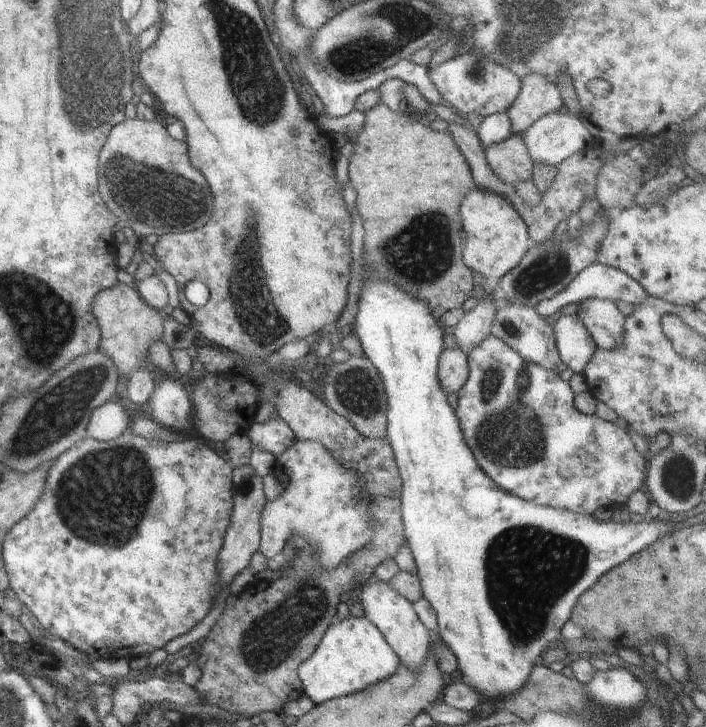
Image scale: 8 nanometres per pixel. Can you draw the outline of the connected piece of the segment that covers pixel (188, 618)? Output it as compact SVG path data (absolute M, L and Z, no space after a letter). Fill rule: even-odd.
M127 430L110 441L98 441L92 438L84 440L82 444L70 448L49 465L42 496L32 506L32 510L4 538L2 555L8 576L9 592L18 596L25 611L34 615L44 630L48 630L67 645L71 644L74 649L92 660L108 657L117 661L121 658L130 661L134 656L150 655L155 648L161 649L172 638L184 636L199 624L209 614L219 594L220 576L216 574L216 556L218 550L222 548L233 512L231 477L231 463L218 456L196 436L186 438L184 441L164 442L147 440Z

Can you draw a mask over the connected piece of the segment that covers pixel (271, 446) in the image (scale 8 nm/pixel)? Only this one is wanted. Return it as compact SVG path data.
M278 408L270 419L262 424L254 423L248 428L248 437L260 450L270 452L275 458L282 456L282 452L290 450L296 444L294 432L280 416Z

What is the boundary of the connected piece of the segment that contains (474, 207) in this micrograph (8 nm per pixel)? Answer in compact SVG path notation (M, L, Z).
M477 188L462 198L460 217L468 235L462 260L468 268L482 274L489 282L493 283L506 276L522 260L522 256L530 252L529 229L510 200Z

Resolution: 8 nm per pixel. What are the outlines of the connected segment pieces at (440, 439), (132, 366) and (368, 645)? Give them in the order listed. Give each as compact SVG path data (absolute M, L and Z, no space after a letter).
M362 268L362 276L364 276L364 290L360 291L358 300L357 300L357 313L356 318L354 318L354 324L353 324L353 333L358 336L362 348L364 349L364 356L372 362L372 365L376 370L378 370L378 374L380 374L381 380L385 387L385 394L387 395L387 414L386 414L386 420L387 420L387 426L388 426L388 437L387 442L390 444L394 457L395 462L397 465L398 473L400 474L401 479L401 494L400 494L400 500L402 502L401 504L401 512L402 512L402 526L404 528L404 534L405 534L405 542L407 546L410 548L410 551L412 552L414 562L417 567L417 576L418 580L421 585L421 592L423 594L423 598L425 600L428 600L428 603L433 607L434 612L436 612L437 616L437 629L436 632L439 634L439 637L443 641L444 645L447 647L447 650L451 651L454 654L454 657L457 659L459 671L462 674L463 682L466 682L468 686L472 686L473 690L476 690L482 698L484 698L484 703L493 705L495 704L495 707L497 708L496 711L502 709L500 707L500 700L502 698L506 698L506 696L514 696L514 694L520 694L522 690L524 690L524 686L528 684L528 678L530 678L530 672L532 672L532 666L534 664L541 664L542 654L548 650L548 648L555 644L560 639L560 630L568 622L568 620L571 620L570 614L574 612L574 606L577 606L577 601L588 588L593 588L594 584L600 580L600 576L604 576L606 572L610 573L610 570L612 568L615 568L616 566L619 566L620 564L623 564L630 556L633 556L636 554L636 552L640 552L640 550L644 550L644 548L648 548L650 544L654 544L656 540L660 540L662 536L666 536L666 534L670 534L670 532L676 532L676 529L678 527L678 524L682 523L685 519L688 519L690 517L683 518L682 520L677 519L668 519L668 520L651 520L651 519L643 519L639 522L632 522L632 520L629 520L628 523L626 522L614 522L612 520L604 520L599 521L598 519L595 519L593 516L582 516L582 514L574 514L574 512L570 512L570 510L563 510L562 508L552 508L552 506L541 506L538 504L534 504L534 502L531 502L530 500L522 500L522 498L514 498L514 496L510 496L510 494L506 494L506 492L502 492L502 488L498 488L488 476L484 476L484 472L478 468L478 464L476 464L476 460L474 459L474 456L470 454L470 450L468 450L468 446L466 445L466 440L464 440L464 436L462 436L462 430L460 429L460 422L458 422L458 418L456 418L456 412L452 406L450 406L448 402L448 393L444 392L442 390L442 386L440 386L440 382L438 382L438 364L440 362L440 356L442 356L442 352L444 350L443 344L444 344L444 334L442 329L438 325L438 318L436 316L432 316L434 312L428 308L428 304L426 302L422 302L422 300L416 300L414 296L410 296L410 294L406 294L402 288L396 288L396 284L390 284L390 282L382 282L380 284L380 280L376 280L376 276L372 274L372 272L366 272L364 268Z
M118 283L112 288L106 288L96 294L92 302L92 314L100 326L102 340L98 350L104 352L118 368L121 380L130 377L138 368L146 368L146 350L154 340L160 340L166 316L163 312L154 310L140 296L136 287Z
M350 616L334 622L326 630L314 654L298 668L298 677L303 685L303 695L318 705L332 698L356 694L380 680L386 680L396 672L399 664L396 652L372 622L365 617Z

